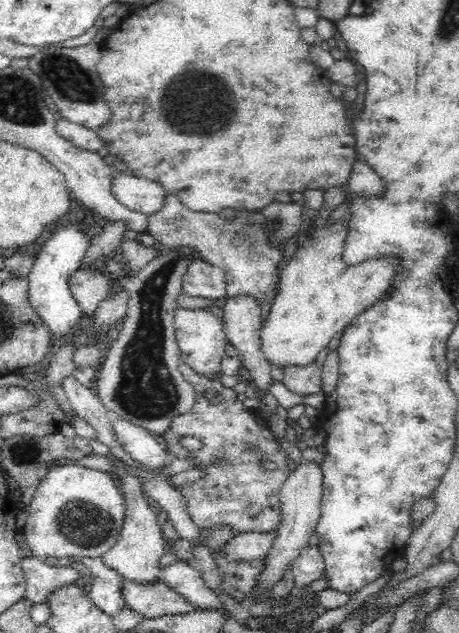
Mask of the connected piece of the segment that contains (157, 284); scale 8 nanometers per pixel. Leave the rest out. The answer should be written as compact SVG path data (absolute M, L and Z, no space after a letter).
M179 247L165 251L157 256L130 278L118 280L121 287L130 295L128 308L123 320L123 327L110 350L105 353L100 366L98 380L98 396L107 411L117 413L119 417L142 427L147 432L160 437L167 433L174 417L177 417L194 405L193 386L182 376L178 370L181 356L175 337L174 313L177 309L179 297L182 293L182 279L189 261L201 260L189 248Z

